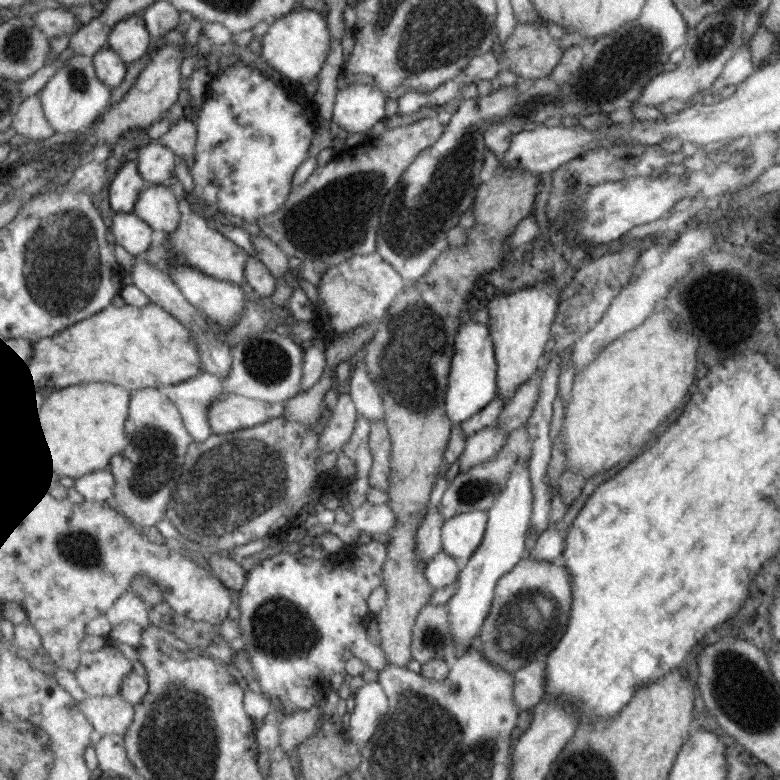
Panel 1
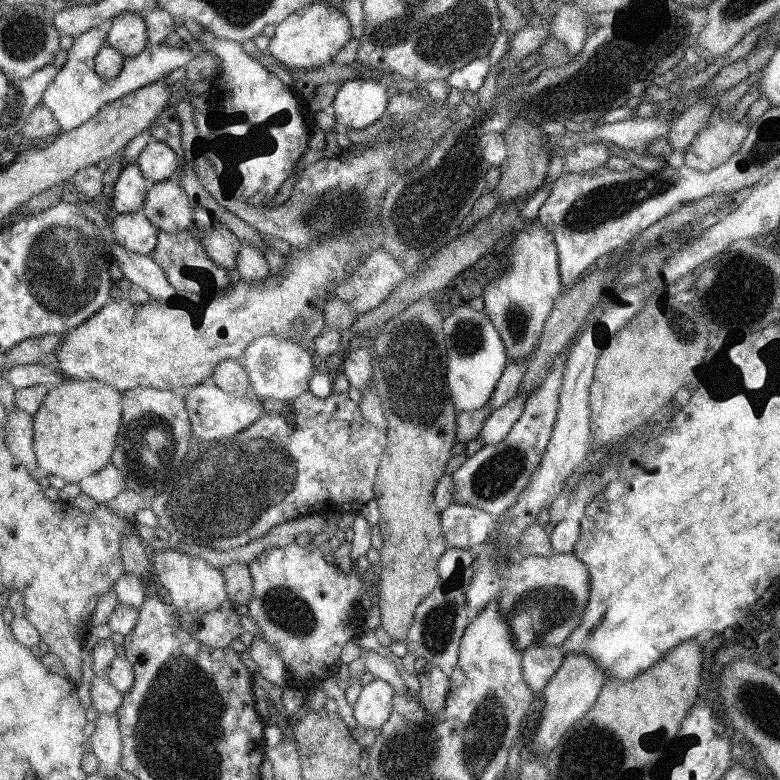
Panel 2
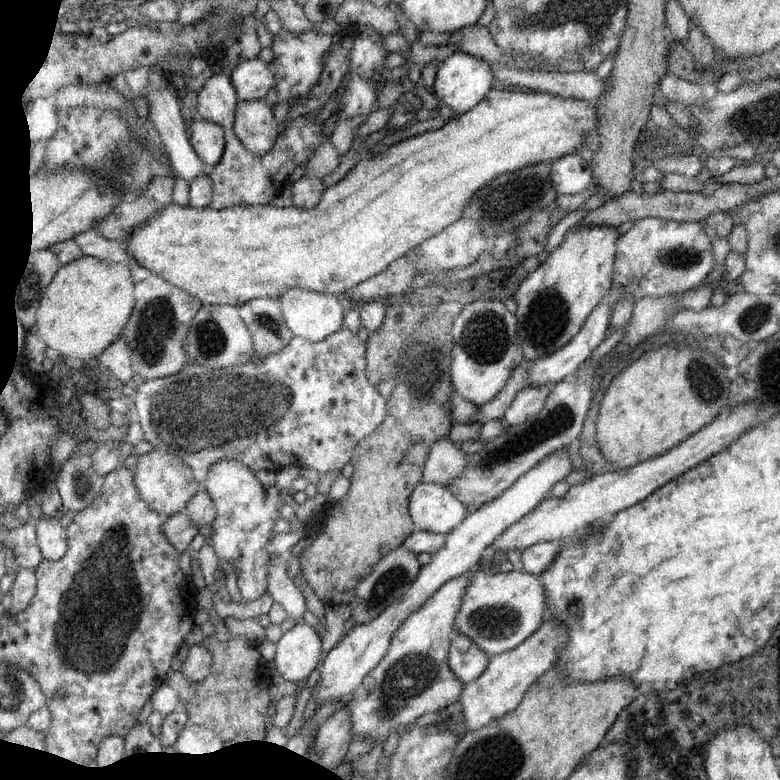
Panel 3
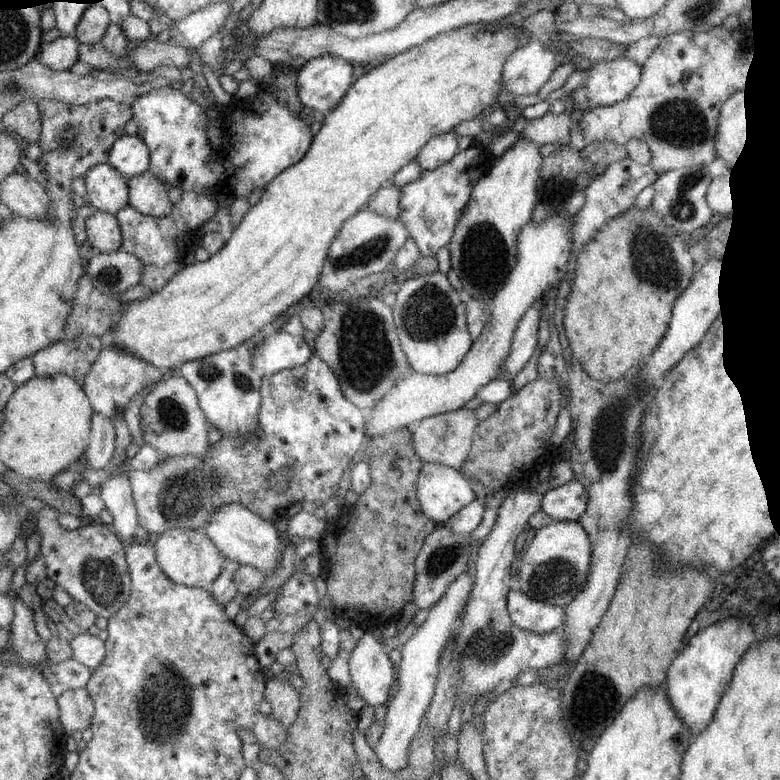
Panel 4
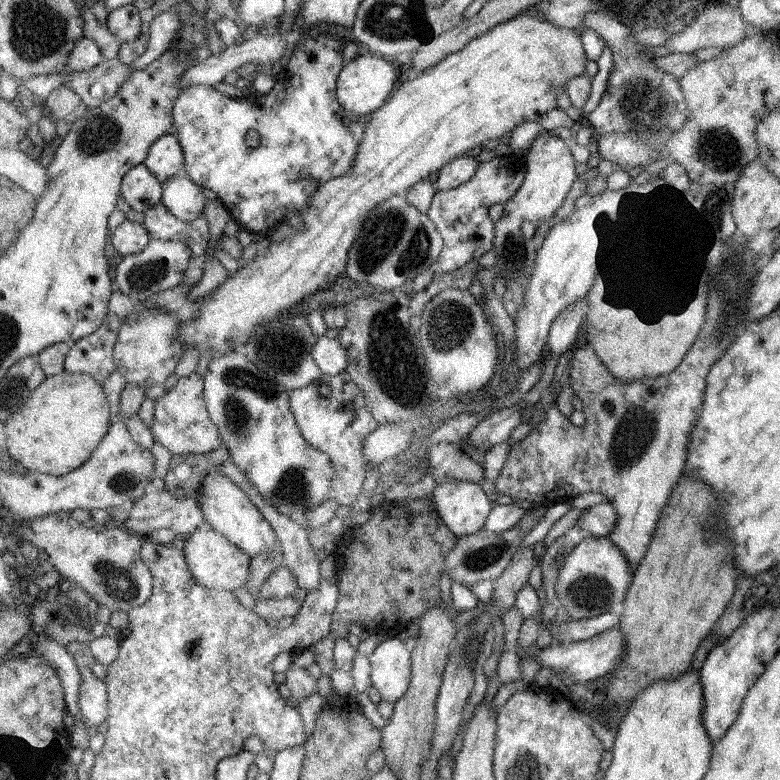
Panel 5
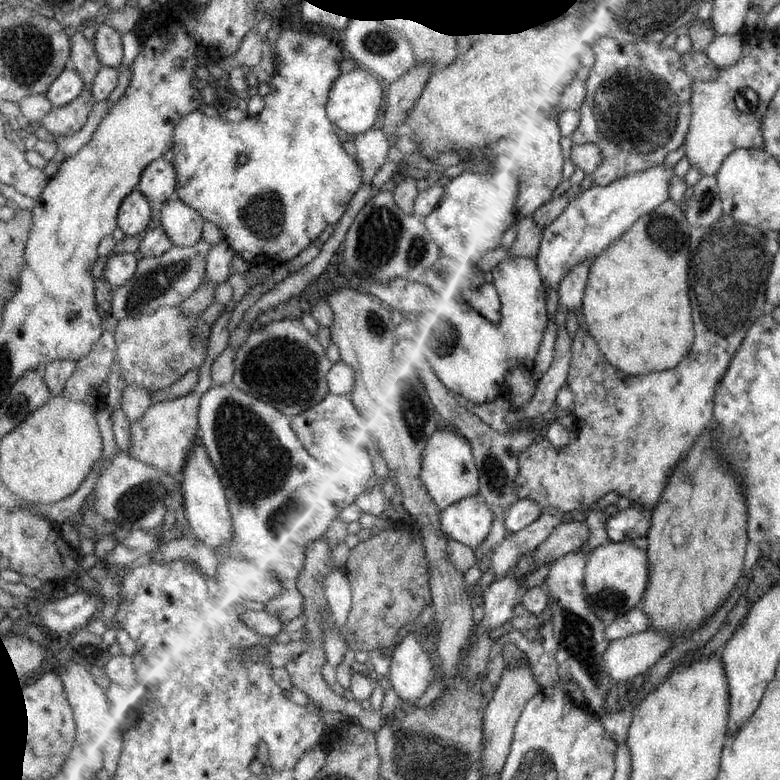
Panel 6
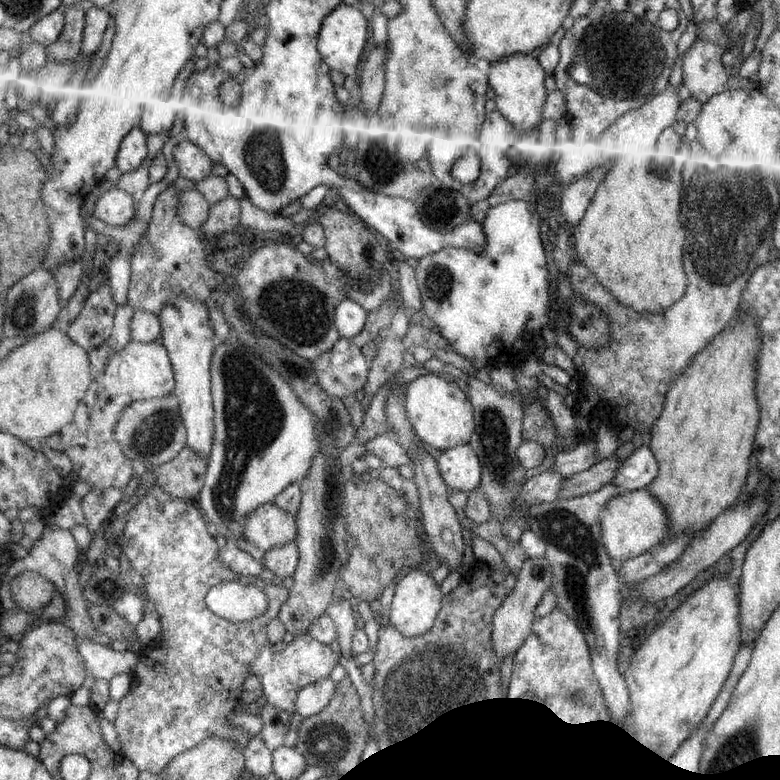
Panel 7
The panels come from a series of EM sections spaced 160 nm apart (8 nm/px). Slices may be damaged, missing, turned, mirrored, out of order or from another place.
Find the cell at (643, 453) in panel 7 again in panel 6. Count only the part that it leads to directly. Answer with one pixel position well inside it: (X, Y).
(633, 522)

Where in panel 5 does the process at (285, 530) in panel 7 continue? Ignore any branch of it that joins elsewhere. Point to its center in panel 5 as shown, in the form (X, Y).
(215, 561)

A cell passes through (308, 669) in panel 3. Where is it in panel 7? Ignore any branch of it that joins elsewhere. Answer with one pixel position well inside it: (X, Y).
(417, 600)

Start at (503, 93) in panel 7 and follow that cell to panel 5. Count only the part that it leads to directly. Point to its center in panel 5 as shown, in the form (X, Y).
(550, 169)

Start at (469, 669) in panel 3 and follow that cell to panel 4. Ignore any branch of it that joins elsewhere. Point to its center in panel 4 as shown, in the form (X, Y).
(534, 615)

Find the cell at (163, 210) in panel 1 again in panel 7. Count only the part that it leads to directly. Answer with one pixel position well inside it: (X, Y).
(193, 163)

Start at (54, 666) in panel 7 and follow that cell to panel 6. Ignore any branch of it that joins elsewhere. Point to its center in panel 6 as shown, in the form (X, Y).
(41, 731)

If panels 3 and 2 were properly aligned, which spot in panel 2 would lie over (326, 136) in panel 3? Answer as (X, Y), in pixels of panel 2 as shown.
(247, 193)

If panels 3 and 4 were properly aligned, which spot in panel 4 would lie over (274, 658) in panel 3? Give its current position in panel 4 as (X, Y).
(347, 693)

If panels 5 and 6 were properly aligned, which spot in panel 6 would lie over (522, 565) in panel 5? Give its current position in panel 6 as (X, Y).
(529, 576)

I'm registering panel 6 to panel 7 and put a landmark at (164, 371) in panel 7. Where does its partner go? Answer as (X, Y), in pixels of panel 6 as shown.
(163, 431)

